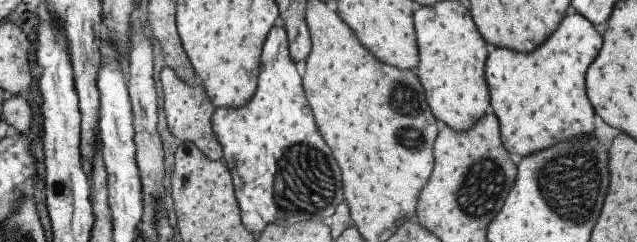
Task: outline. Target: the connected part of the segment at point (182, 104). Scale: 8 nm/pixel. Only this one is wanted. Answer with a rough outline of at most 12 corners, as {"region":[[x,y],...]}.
{"region":[[160,71],[169,132],[210,161],[222,148],[210,123],[215,107],[199,82]]}

